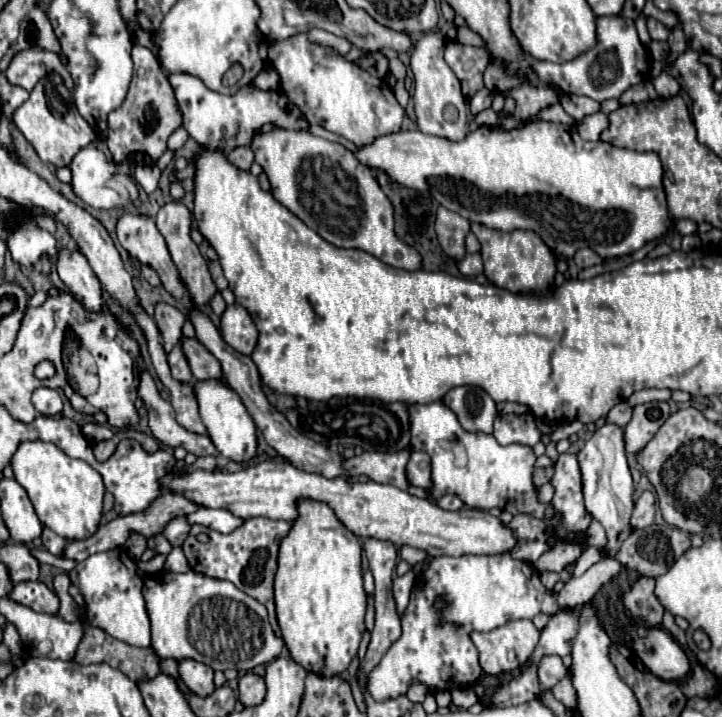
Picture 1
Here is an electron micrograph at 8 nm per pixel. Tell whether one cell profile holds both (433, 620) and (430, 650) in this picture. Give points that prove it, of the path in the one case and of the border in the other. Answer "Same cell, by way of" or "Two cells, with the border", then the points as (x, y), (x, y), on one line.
Same cell, by way of (430, 635)

